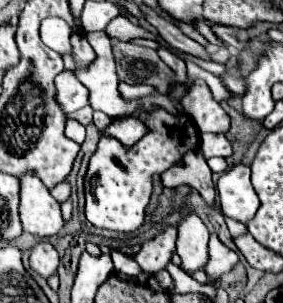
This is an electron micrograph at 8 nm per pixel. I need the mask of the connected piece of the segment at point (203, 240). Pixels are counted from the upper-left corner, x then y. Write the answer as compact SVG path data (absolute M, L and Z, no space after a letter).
M187 214L179 224L177 254L187 274L203 270L209 262L209 230L197 214Z

